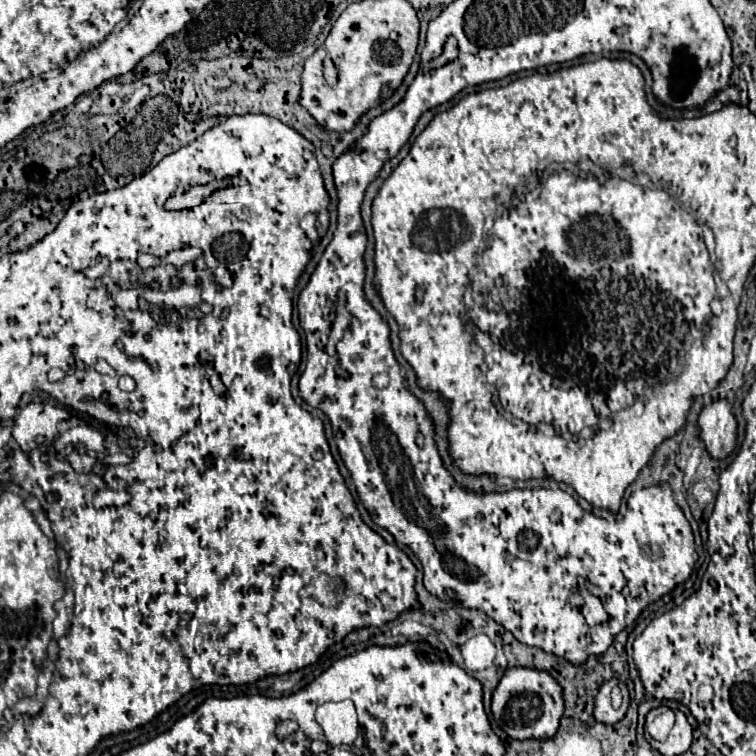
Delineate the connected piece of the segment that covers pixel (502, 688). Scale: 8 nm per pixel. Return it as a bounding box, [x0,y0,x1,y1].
[492,668,564,740]

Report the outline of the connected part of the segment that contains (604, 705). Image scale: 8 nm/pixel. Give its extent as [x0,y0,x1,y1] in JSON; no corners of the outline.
[594,678,630,724]

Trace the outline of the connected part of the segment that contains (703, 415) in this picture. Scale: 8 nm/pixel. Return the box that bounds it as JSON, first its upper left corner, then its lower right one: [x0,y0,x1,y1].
[698,398,736,458]

